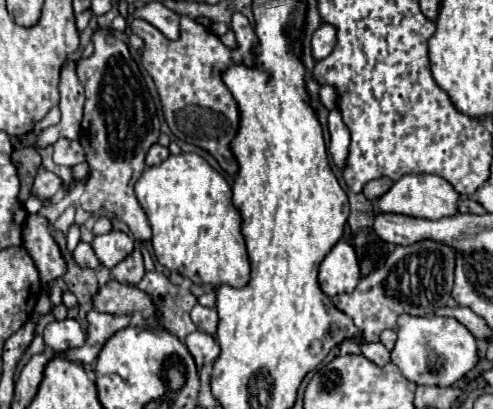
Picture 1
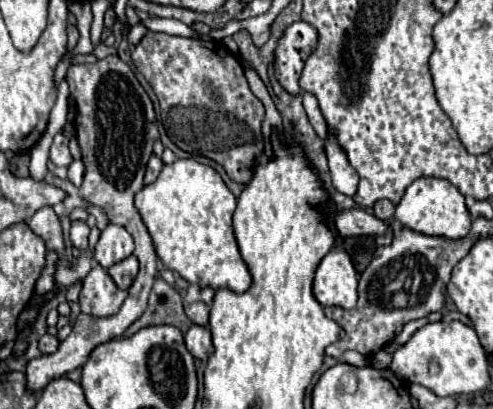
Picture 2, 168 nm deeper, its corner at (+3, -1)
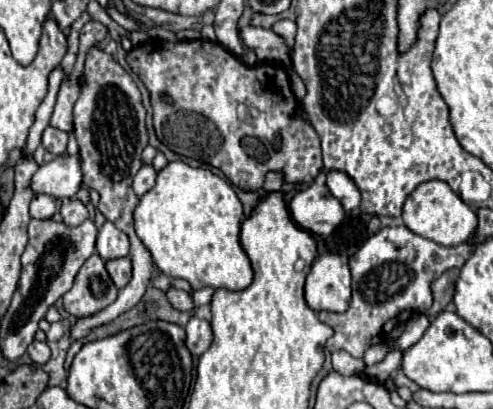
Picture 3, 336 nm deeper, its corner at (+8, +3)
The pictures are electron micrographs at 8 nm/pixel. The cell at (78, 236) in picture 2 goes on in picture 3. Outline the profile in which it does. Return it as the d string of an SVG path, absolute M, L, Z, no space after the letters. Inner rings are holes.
M70 198L70 200L62 202L60 214L62 214L64 224L78 226L78 224L82 224L88 218L88 208L78 198Z

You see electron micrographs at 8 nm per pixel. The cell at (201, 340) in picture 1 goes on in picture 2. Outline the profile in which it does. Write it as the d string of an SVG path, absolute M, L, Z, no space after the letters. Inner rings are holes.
M193 324L189 328L189 332L185 334L185 344L187 344L187 350L197 358L197 360L203 360L207 362L207 358L213 354L213 342L211 342L211 332L203 326L197 326Z

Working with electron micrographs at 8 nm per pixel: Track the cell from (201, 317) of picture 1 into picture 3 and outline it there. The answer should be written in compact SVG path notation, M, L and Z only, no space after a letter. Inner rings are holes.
M168 288L166 292L168 296L168 302L176 308L176 310L192 310L194 308L194 302L192 302L192 296L184 290L178 290L178 288Z

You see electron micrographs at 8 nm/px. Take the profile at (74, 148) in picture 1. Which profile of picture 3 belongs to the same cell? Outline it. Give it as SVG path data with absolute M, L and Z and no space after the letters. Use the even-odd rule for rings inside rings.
M48 126L42 134L42 146L52 152L54 156L60 156L66 152L66 144L68 144L68 132L64 130L58 130L58 128L52 128Z

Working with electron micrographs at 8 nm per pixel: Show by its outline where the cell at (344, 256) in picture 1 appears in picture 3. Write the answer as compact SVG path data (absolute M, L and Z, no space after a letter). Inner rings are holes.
M322 254L306 278L306 304L314 312L346 312L352 295L351 283L349 265L338 254Z

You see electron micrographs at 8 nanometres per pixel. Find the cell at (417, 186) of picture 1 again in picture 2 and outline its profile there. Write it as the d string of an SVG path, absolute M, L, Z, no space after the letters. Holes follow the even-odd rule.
M417 178L411 186L407 186L401 202L395 208L395 218L405 228L411 228L415 232L447 238L463 238L467 236L471 226L463 194L449 180L443 178Z

